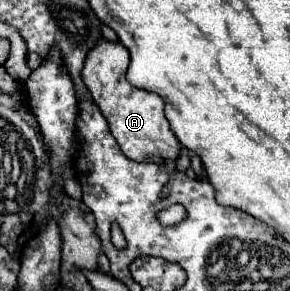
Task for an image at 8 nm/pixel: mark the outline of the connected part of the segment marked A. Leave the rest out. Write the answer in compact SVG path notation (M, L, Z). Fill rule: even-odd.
M100 40L98 46L90 50L82 68L82 78L92 94L92 100L108 120L110 132L126 158L158 164L166 164L166 160L178 160L182 146L164 116L164 100L158 94L134 88L126 80L126 52L128 50L120 42L108 40Z

